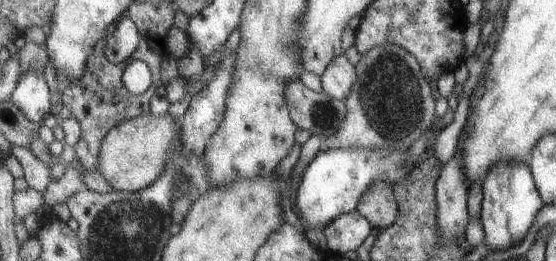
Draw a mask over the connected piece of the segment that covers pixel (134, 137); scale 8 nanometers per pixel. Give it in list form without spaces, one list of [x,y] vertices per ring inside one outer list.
[[[143,115],[131,121],[125,121],[117,125],[109,135],[105,137],[105,143],[101,143],[99,151],[99,173],[107,179],[107,185],[111,185],[113,191],[119,193],[135,193],[145,187],[149,187],[165,169],[167,161],[167,149],[171,139],[177,135],[177,125],[173,117],[155,117],[155,115]]]

